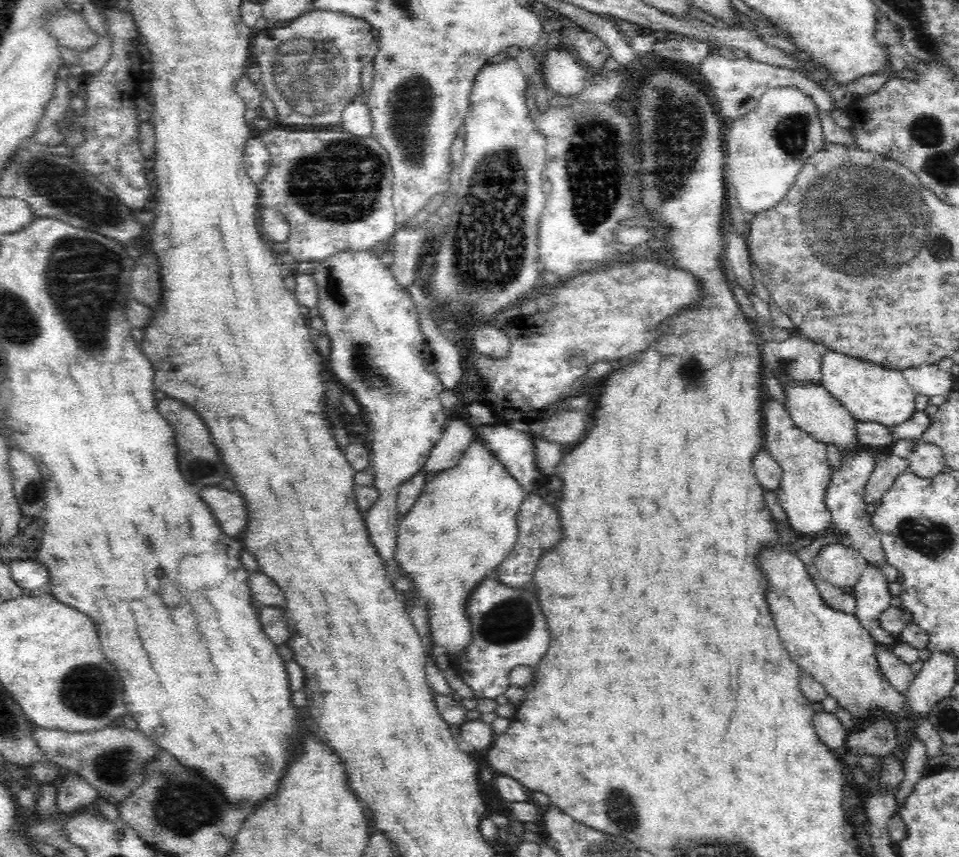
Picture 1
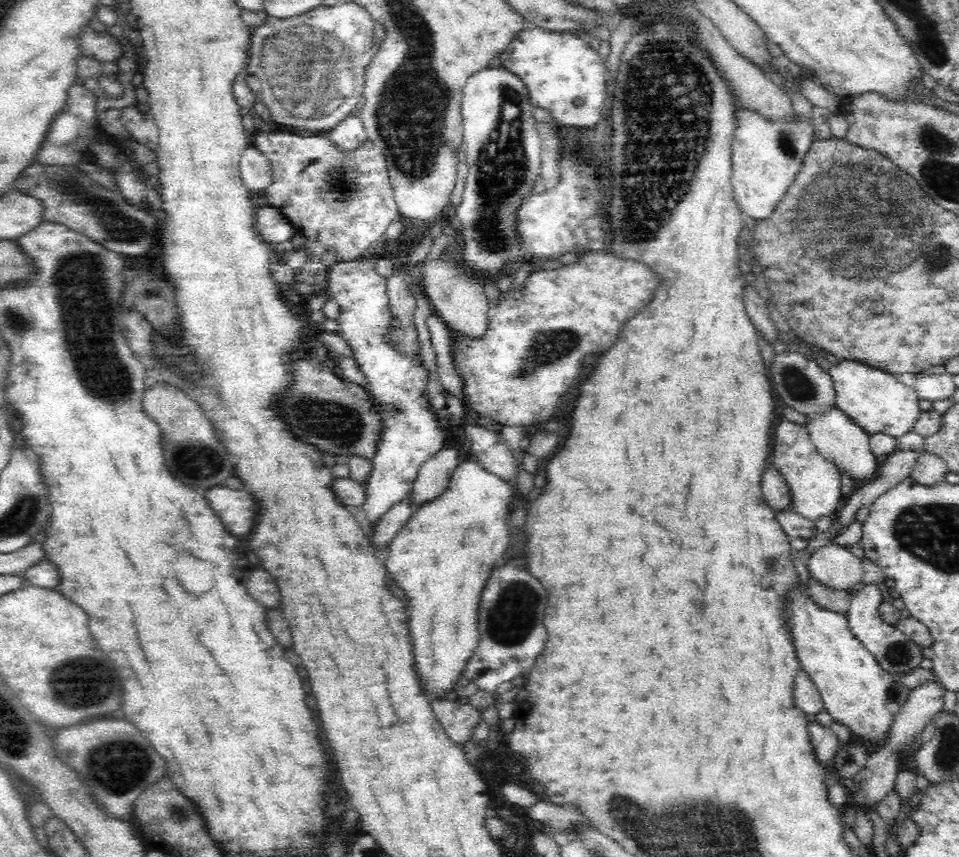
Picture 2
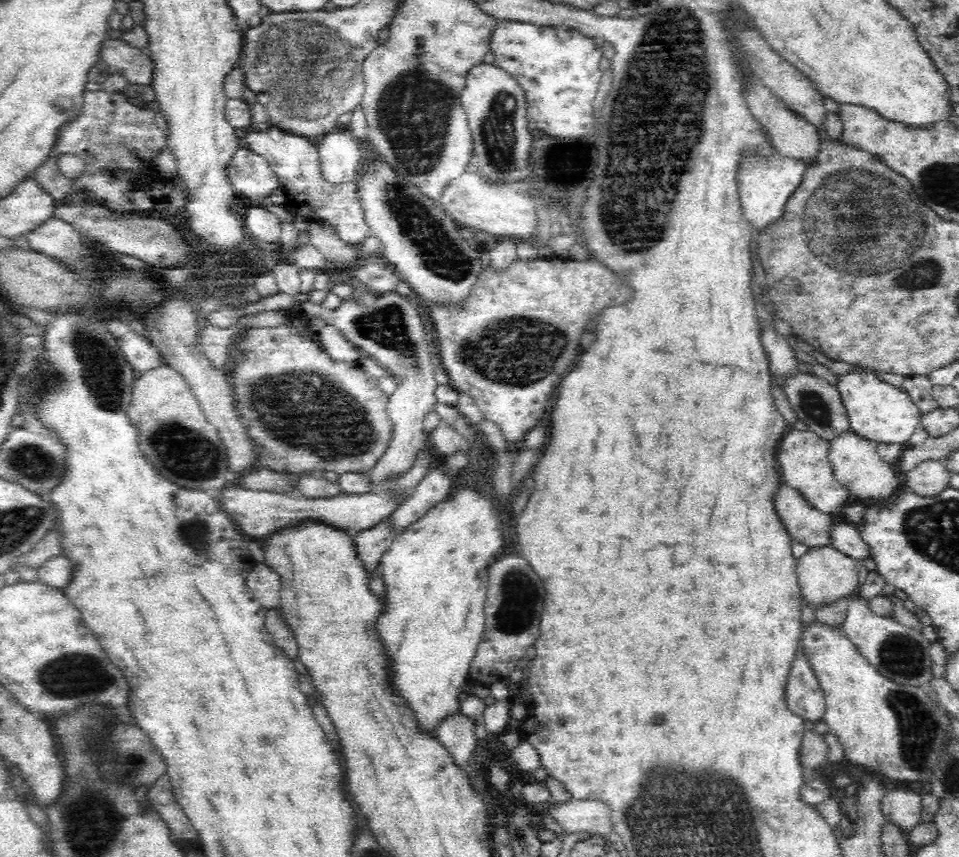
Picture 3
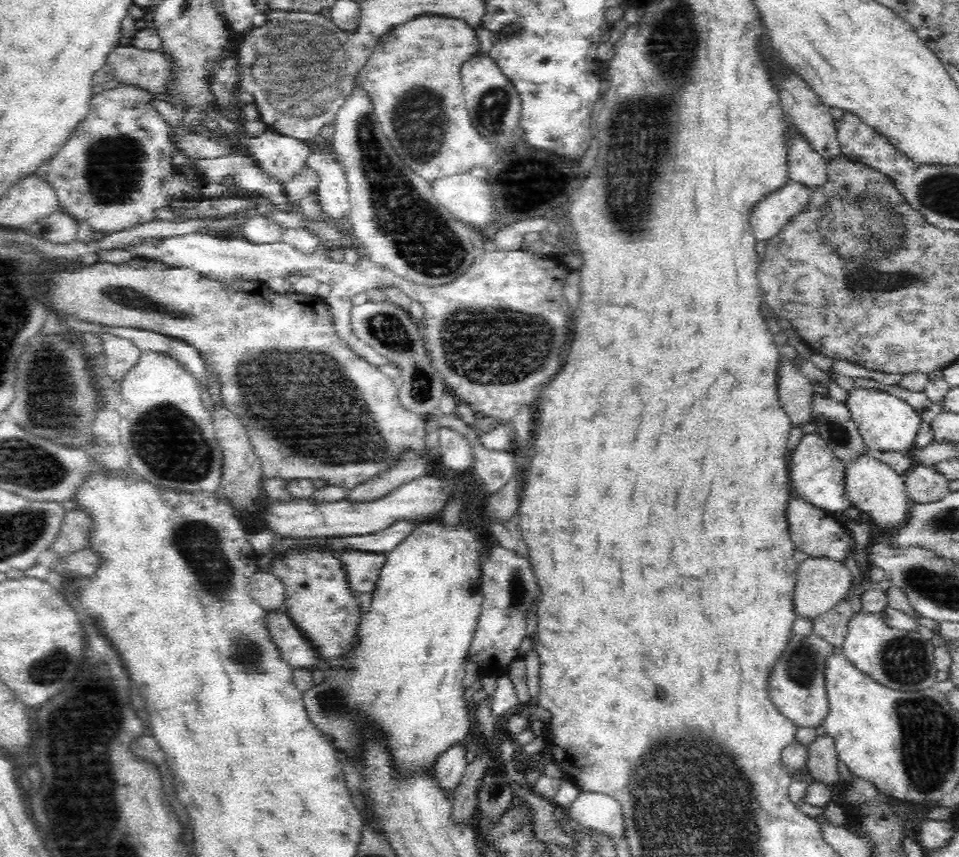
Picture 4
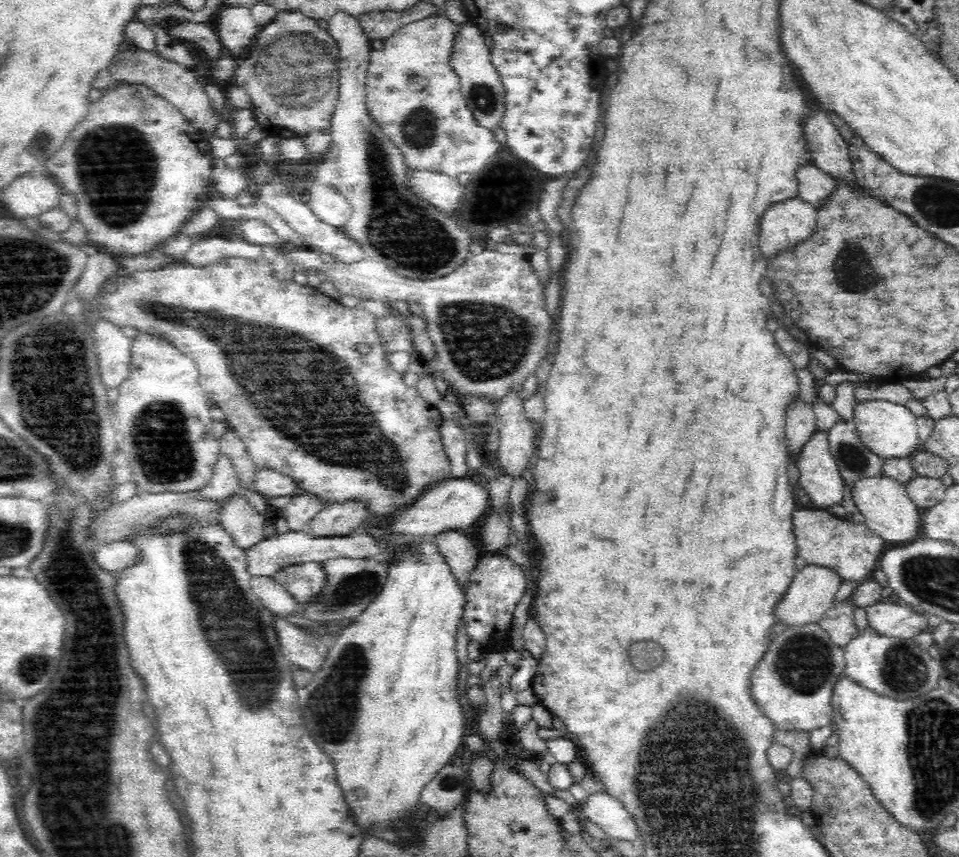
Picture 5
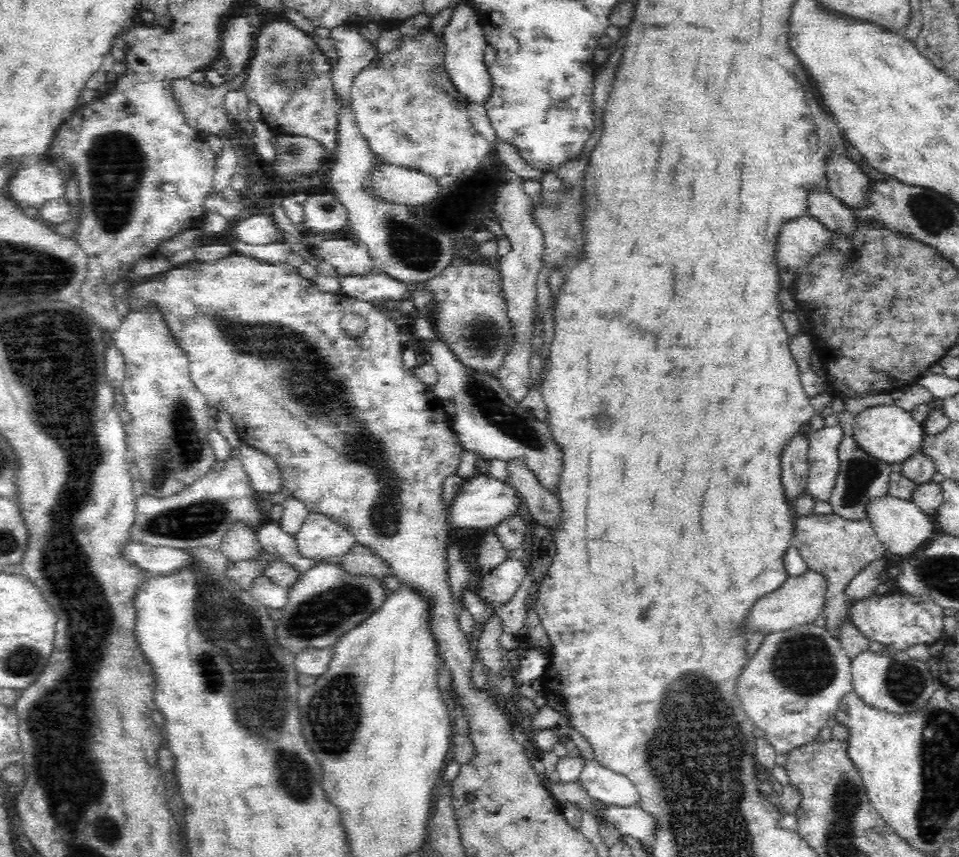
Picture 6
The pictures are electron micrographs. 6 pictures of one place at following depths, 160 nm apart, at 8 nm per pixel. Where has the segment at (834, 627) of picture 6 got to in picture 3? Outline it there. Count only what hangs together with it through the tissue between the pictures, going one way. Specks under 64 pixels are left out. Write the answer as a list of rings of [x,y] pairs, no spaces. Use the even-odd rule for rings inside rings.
[[[780,481],[774,488],[774,495],[776,513],[785,524],[794,542],[802,542],[802,544],[806,544],[808,547],[828,545],[828,535],[826,534],[828,534],[828,530],[830,530],[830,526],[833,523],[828,519],[826,513],[823,514],[809,506],[801,494],[784,481]]]

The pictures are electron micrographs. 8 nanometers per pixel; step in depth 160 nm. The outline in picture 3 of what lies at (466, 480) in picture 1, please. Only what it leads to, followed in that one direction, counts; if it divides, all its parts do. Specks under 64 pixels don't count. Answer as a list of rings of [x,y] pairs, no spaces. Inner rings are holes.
[[[463,478],[454,485],[450,496],[443,502],[436,504],[434,508],[425,513],[416,522],[412,522],[410,526],[406,526],[406,528],[399,531],[396,538],[392,541],[390,548],[381,556],[382,572],[384,573],[384,583],[386,583],[387,593],[384,598],[385,611],[380,615],[376,628],[378,628],[380,640],[386,644],[390,660],[394,662],[392,664],[392,676],[394,676],[392,684],[396,686],[396,690],[400,692],[400,696],[408,700],[408,704],[410,704],[416,713],[416,719],[420,721],[421,728],[425,728],[428,732],[435,732],[436,726],[440,725],[440,722],[444,718],[460,710],[461,701],[458,699],[458,696],[462,693],[462,686],[469,682],[471,664],[473,658],[476,656],[486,624],[484,606],[486,604],[489,580],[488,568],[492,558],[504,546],[502,538],[504,538],[504,512],[502,512],[502,506],[494,498],[485,498],[474,486],[467,486],[466,480]]]

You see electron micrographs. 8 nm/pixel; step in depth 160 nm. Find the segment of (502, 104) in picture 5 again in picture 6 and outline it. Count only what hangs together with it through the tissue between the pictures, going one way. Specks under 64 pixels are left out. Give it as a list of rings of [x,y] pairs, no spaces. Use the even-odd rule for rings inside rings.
[[[460,2],[454,7],[454,16],[448,22],[443,32],[445,46],[445,70],[451,76],[451,81],[469,103],[485,105],[493,92],[493,82],[489,78],[489,70],[484,63],[484,49],[487,40],[479,23],[479,12],[469,2]]]

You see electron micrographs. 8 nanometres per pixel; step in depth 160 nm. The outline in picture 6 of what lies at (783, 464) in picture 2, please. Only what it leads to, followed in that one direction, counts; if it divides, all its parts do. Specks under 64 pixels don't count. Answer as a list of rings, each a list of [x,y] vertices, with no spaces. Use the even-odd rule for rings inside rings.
[[[840,425],[810,432],[807,492],[814,501],[829,502],[839,472],[839,445],[845,432]]]

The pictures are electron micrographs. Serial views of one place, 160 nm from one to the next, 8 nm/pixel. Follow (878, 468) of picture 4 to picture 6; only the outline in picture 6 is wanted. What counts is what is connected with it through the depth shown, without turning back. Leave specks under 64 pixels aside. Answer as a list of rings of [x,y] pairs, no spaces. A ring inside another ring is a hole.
[[[886,492],[884,496],[869,501],[866,518],[870,521],[874,533],[887,548],[887,552],[898,556],[912,556],[916,550],[924,547],[937,533],[935,523],[930,521],[919,507],[914,506],[912,501],[906,501],[892,496]]]

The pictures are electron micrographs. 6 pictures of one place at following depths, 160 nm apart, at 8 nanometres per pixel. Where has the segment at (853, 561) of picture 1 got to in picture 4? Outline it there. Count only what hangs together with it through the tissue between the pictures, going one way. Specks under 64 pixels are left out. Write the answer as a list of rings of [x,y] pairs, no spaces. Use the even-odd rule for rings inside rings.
[[[829,556],[807,557],[798,566],[793,598],[795,613],[797,616],[808,616],[811,619],[822,616],[836,604],[846,600],[852,586],[854,586],[853,577],[844,561]]]

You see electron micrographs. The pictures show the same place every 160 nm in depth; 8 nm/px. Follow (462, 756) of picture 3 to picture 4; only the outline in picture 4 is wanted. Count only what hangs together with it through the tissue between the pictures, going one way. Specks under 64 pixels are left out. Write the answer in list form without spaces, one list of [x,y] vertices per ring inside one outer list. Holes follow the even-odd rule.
[[[460,740],[460,742],[452,744],[446,752],[440,752],[440,756],[433,766],[435,776],[438,778],[437,781],[444,790],[454,792],[468,766],[466,761],[467,750],[464,744],[465,741]]]

